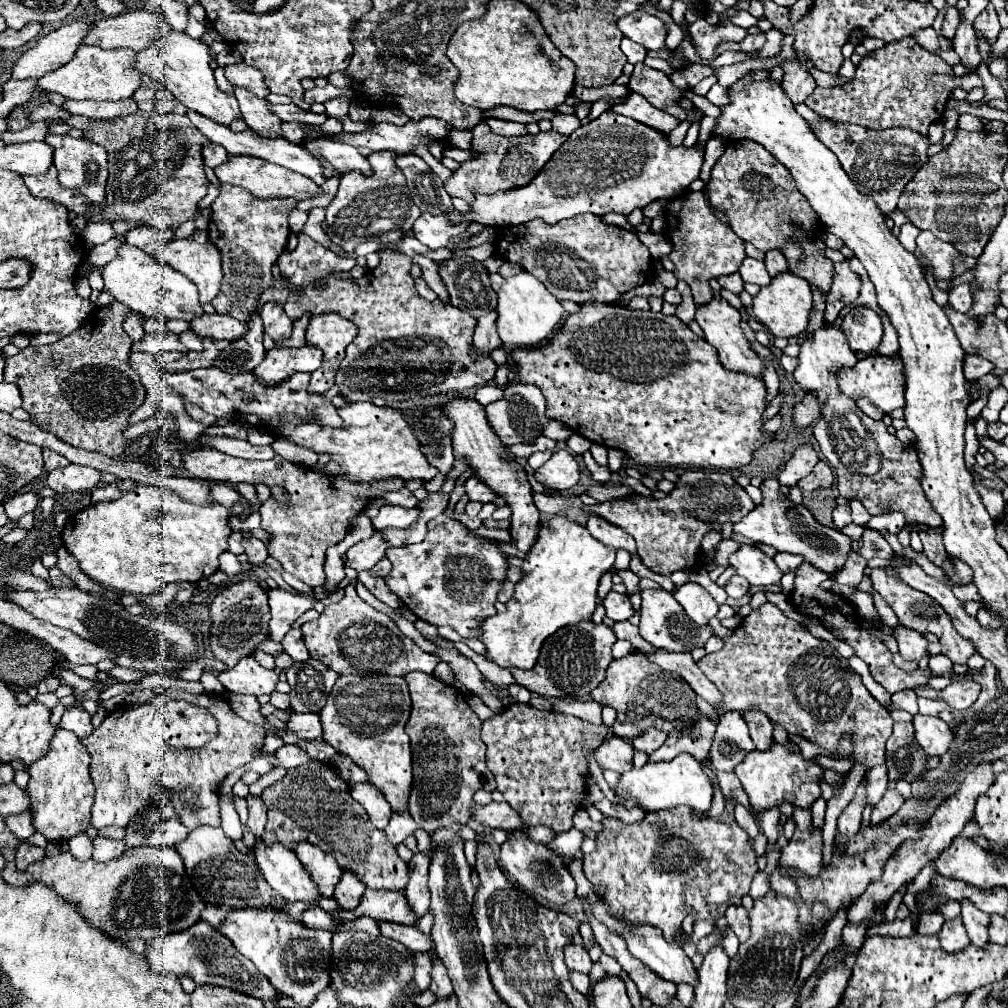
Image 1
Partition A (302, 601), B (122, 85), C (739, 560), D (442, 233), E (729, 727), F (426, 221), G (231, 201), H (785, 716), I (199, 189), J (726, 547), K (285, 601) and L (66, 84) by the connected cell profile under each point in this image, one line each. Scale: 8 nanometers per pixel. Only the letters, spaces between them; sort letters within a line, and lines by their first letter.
A K
B L
C
D F
E
G
H
I
J

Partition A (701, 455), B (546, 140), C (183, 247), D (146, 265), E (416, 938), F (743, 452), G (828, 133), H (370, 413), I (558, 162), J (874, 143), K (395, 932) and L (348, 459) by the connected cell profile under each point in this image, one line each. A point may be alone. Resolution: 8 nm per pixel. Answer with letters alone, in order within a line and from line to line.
A F
B
C
D
E K
G J
H L
I

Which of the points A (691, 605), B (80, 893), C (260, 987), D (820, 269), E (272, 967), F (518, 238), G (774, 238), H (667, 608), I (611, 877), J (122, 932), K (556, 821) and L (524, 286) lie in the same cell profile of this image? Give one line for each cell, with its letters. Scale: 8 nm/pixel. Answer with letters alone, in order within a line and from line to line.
A
B J
C
D G
E
F
H
I
K
L

